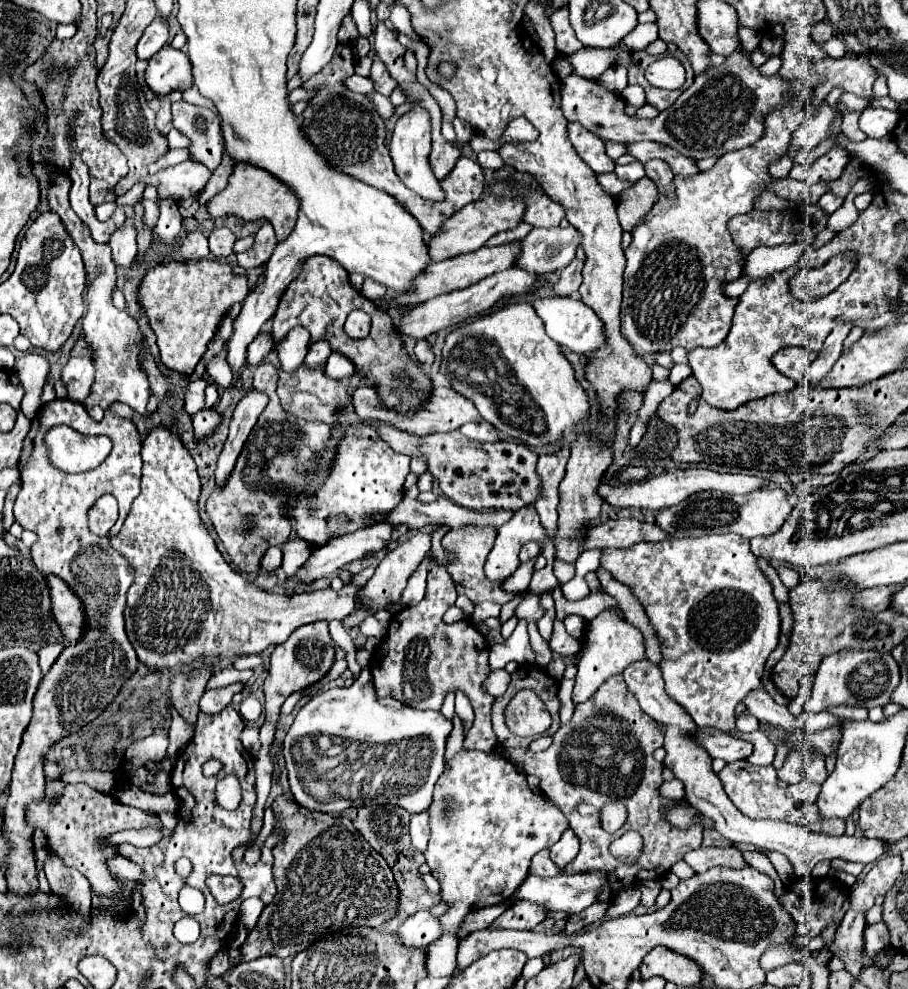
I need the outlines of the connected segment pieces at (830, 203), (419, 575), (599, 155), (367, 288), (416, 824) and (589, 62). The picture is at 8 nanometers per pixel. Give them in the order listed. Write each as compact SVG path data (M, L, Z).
M825 193L823 197L821 197L821 201L819 201L819 207L823 209L823 211L827 211L827 213L833 213L833 211L837 211L841 205L843 205L843 197L839 197L839 195L833 195L833 193Z
M421 563L421 567L413 573L407 587L403 589L403 595L399 599L401 607L411 607L411 605L415 605L417 601L423 599L423 595L425 595L425 577L427 577L427 567L425 567L425 563Z
M569 123L569 139L579 153L579 157L599 175L599 173L611 173L615 169L615 163L605 153L605 143L601 137L585 131L579 123Z
M370 278L364 280L361 288L362 295L370 300L384 297L386 292L387 288L384 285Z
M427 811L411 815L411 841L417 851L425 851L425 843L429 839L429 825L427 825Z
M583 49L575 55L569 55L569 61L577 75L593 79L593 75L601 75L607 67L615 63L615 55L615 49Z

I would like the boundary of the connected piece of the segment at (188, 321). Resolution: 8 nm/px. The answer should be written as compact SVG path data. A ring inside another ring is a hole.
M201 259L201 261L187 261L187 263L163 263L153 269L149 269L137 287L137 299L139 305L145 309L149 325L157 337L157 347L159 347L159 357L161 363L181 375L191 375L201 361L201 357L207 351L207 343L215 337L217 327L225 313L231 309L233 303L241 303L247 295L249 283L247 275L237 275L233 273L231 265L225 261L215 261L215 259Z

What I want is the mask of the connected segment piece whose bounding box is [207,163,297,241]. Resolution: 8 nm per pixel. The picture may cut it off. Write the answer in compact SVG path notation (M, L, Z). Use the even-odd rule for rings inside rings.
M239 163L227 181L227 187L207 201L207 211L213 219L235 215L243 221L259 221L259 219L269 221L275 227L277 239L281 241L295 227L297 197L287 187L281 187L281 183L277 183L277 179L273 179L267 171Z

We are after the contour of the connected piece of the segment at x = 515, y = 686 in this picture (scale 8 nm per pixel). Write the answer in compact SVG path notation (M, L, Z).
M523 663L523 665L517 667L515 673L511 673L511 683L509 683L509 689L507 689L505 695L509 697L509 695L513 695L515 691L521 691L521 689L537 691L537 695L547 705L547 709L553 717L553 725L549 727L547 733L555 733L557 727L559 727L559 707L561 707L561 703L557 699L559 683L545 669L541 669L539 665Z

